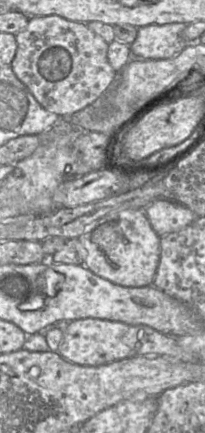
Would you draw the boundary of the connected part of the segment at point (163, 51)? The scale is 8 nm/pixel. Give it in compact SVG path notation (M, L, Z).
M171 23L164 25L147 25L137 28L137 37L130 45L134 59L161 60L177 55L187 44L181 39L181 33L187 24Z

